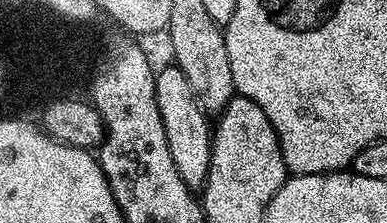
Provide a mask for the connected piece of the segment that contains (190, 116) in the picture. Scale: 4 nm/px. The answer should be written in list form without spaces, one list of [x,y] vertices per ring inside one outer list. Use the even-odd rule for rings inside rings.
[[[168,63],[164,70],[155,74],[154,95],[158,103],[158,115],[162,115],[162,127],[166,131],[166,143],[170,147],[170,156],[174,159],[174,167],[178,167],[178,175],[193,191],[203,190],[204,180],[210,167],[212,154],[212,129],[209,114],[198,103],[194,91],[190,91],[190,83],[186,75],[174,63]]]

